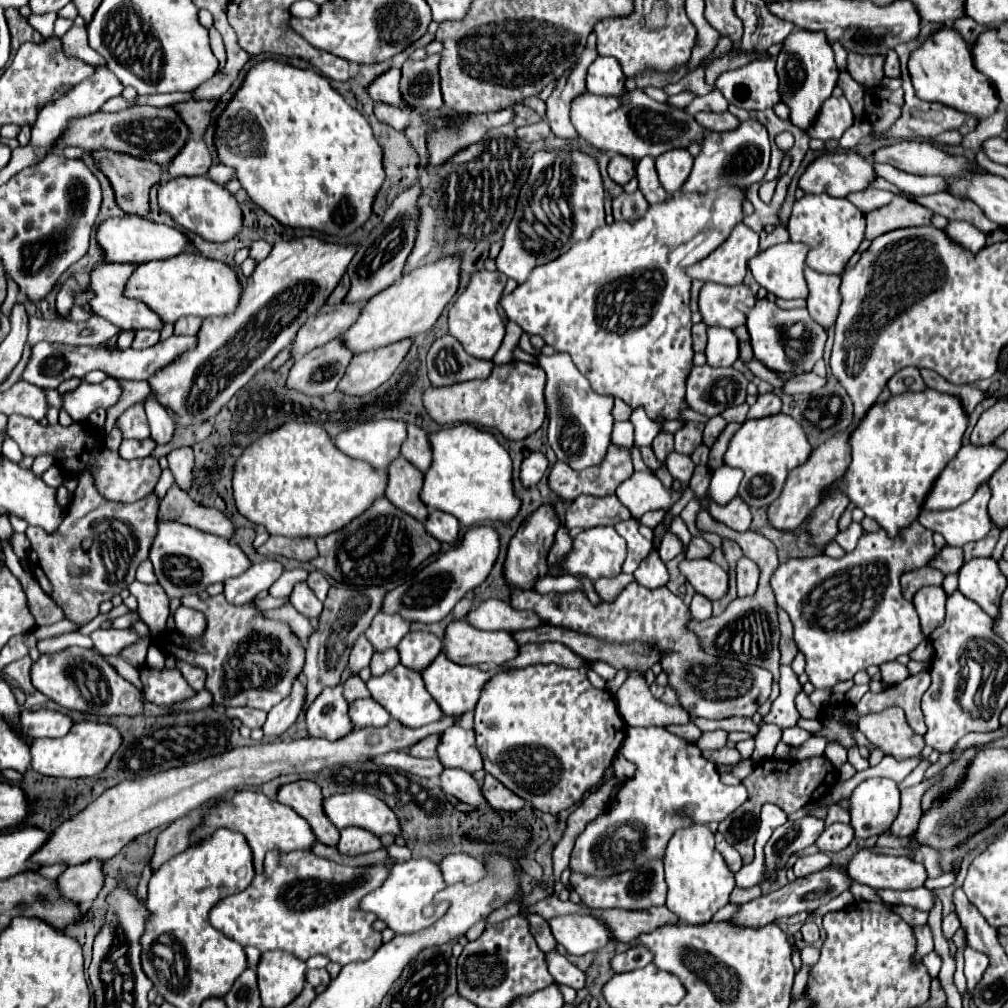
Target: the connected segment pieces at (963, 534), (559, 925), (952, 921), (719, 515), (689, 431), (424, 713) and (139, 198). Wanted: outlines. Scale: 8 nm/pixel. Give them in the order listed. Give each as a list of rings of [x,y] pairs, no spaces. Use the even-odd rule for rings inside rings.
[[[982,485],[974,497],[956,509],[946,511],[922,511],[918,521],[934,531],[942,533],[948,545],[962,547],[970,541],[982,539],[990,529],[992,521],[988,517],[988,501],[990,501],[990,489],[988,485]]]
[[[560,915],[548,919],[548,925],[570,955],[586,955],[610,943],[608,931],[592,915]]]
[[[952,911],[948,917],[944,917],[942,921],[942,933],[944,933],[944,939],[946,941],[952,941],[954,933],[960,929],[960,921],[958,921],[958,915]]]
[[[708,495],[708,505],[706,509],[710,511],[712,519],[716,519],[718,523],[724,523],[728,527],[732,527],[734,531],[748,531],[750,523],[752,523],[752,513],[750,507],[738,497],[734,497],[728,505],[718,505],[714,503],[714,499]]]
[[[687,422],[674,434],[674,449],[682,455],[691,455],[694,447],[702,443],[704,424]]]
[[[400,663],[392,671],[386,671],[380,677],[372,675],[366,681],[366,685],[368,685],[368,691],[372,693],[372,697],[390,713],[390,717],[398,719],[406,727],[422,727],[422,725],[434,723],[434,721],[438,721],[442,717],[442,711],[436,705],[436,701],[430,697],[430,693],[426,691],[420,673],[416,673],[412,669],[406,669]]]
[[[98,149],[92,151],[96,167],[108,177],[112,189],[114,189],[114,199],[118,207],[128,213],[128,215],[138,215],[142,219],[148,219],[150,215],[150,189],[158,185],[164,177],[164,167],[146,159],[136,159],[132,155],[124,155],[118,151],[108,151],[108,149]]]

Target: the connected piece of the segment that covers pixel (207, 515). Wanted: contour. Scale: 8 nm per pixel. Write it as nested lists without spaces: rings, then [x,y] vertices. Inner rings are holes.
[[[172,485],[166,497],[162,499],[158,515],[166,519],[178,519],[186,525],[192,525],[206,533],[220,535],[224,539],[232,539],[236,533],[234,523],[222,511],[196,503],[194,499],[190,499],[188,493],[180,491],[176,485]]]

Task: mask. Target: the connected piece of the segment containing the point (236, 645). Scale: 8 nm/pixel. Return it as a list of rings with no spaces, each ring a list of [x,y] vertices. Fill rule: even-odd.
[[[224,593],[208,599],[200,599],[198,595],[188,595],[182,599],[184,607],[192,607],[204,613],[206,617],[206,629],[200,637],[186,637],[180,631],[166,631],[160,639],[154,639],[154,643],[162,649],[162,653],[168,653],[180,661],[186,661],[194,667],[202,667],[206,671],[206,689],[212,693],[212,705],[214,707],[254,707],[262,711],[270,711],[270,707],[278,705],[282,699],[286,699],[292,691],[294,679],[302,673],[304,667],[304,647],[296,643],[294,631],[284,621],[266,619],[254,603],[248,605],[230,605],[224,599]],[[252,633],[260,633],[260,637],[270,637],[272,647],[282,653],[284,663],[268,669],[258,671],[246,671],[246,677],[226,677],[226,665],[228,659],[246,643],[252,641]]]

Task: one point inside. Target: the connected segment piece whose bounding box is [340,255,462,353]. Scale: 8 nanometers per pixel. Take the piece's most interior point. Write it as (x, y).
(412, 305)

